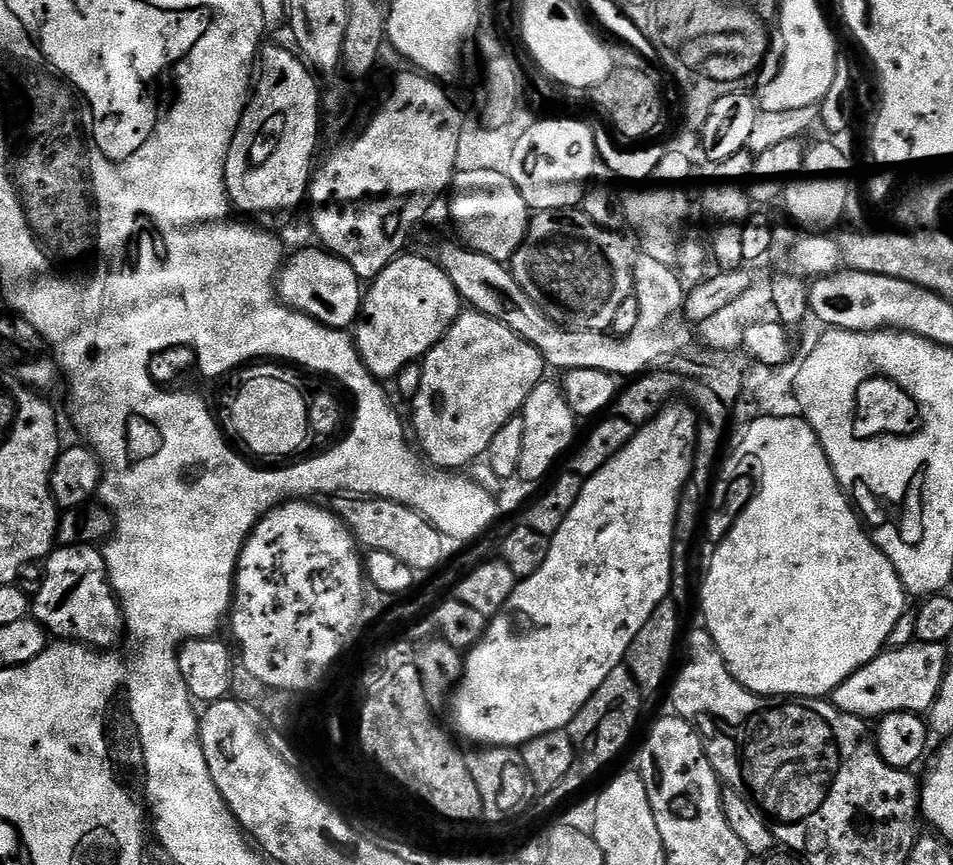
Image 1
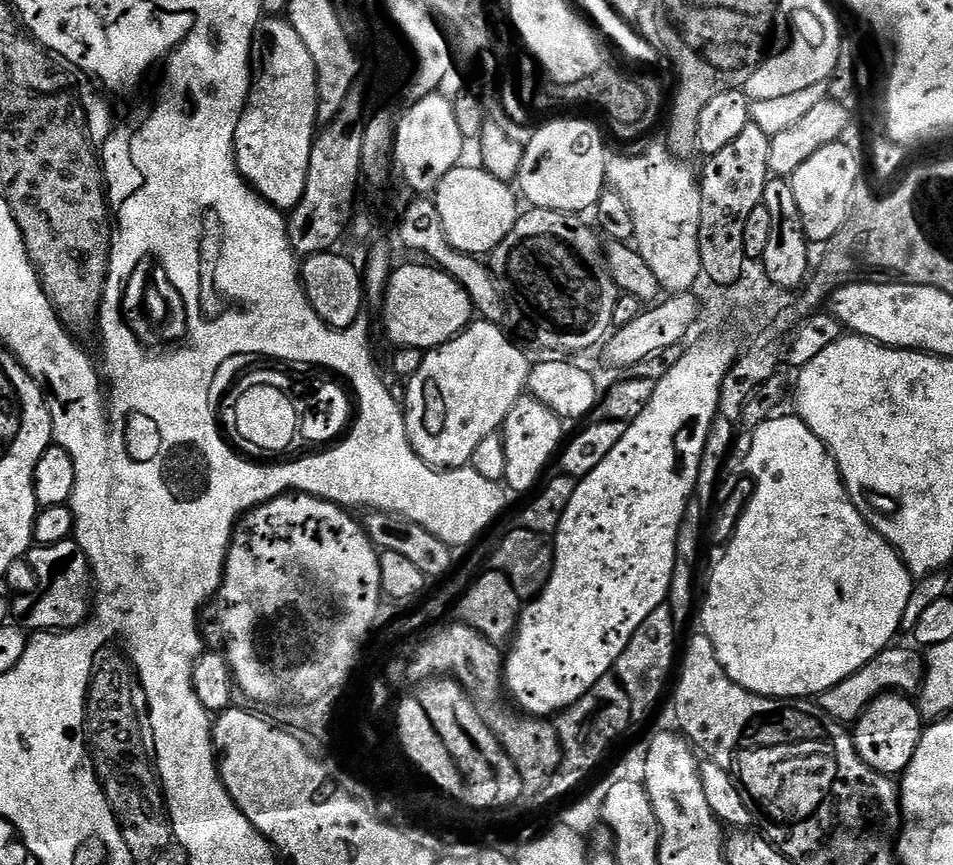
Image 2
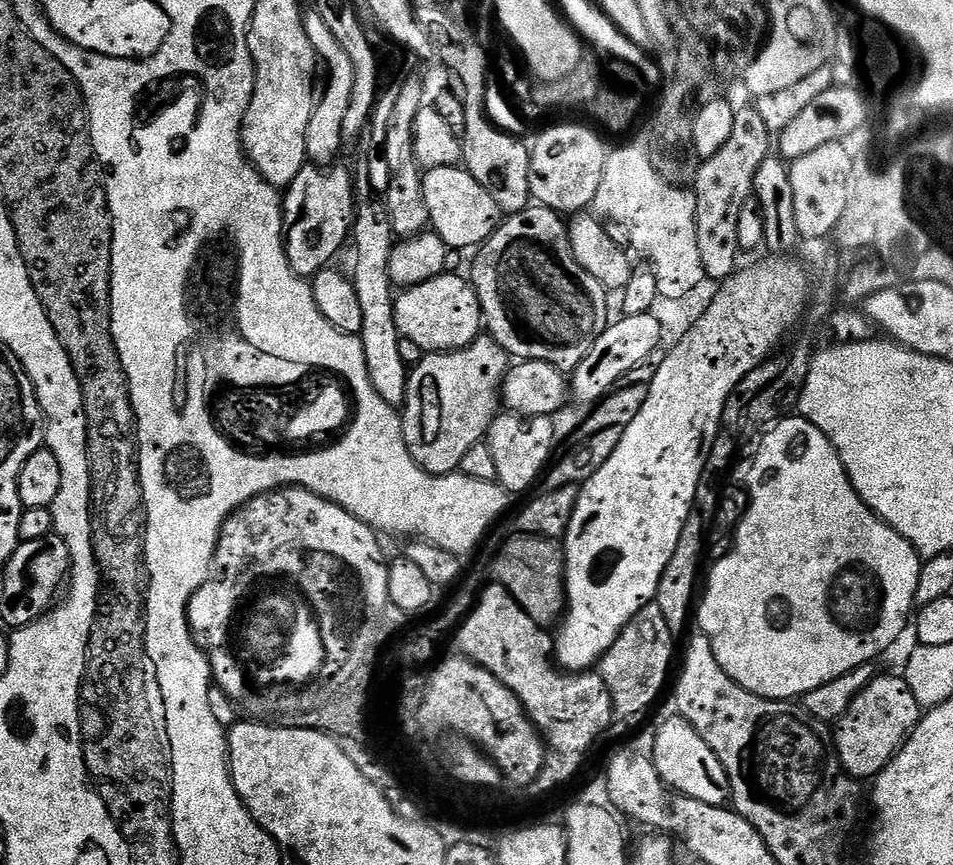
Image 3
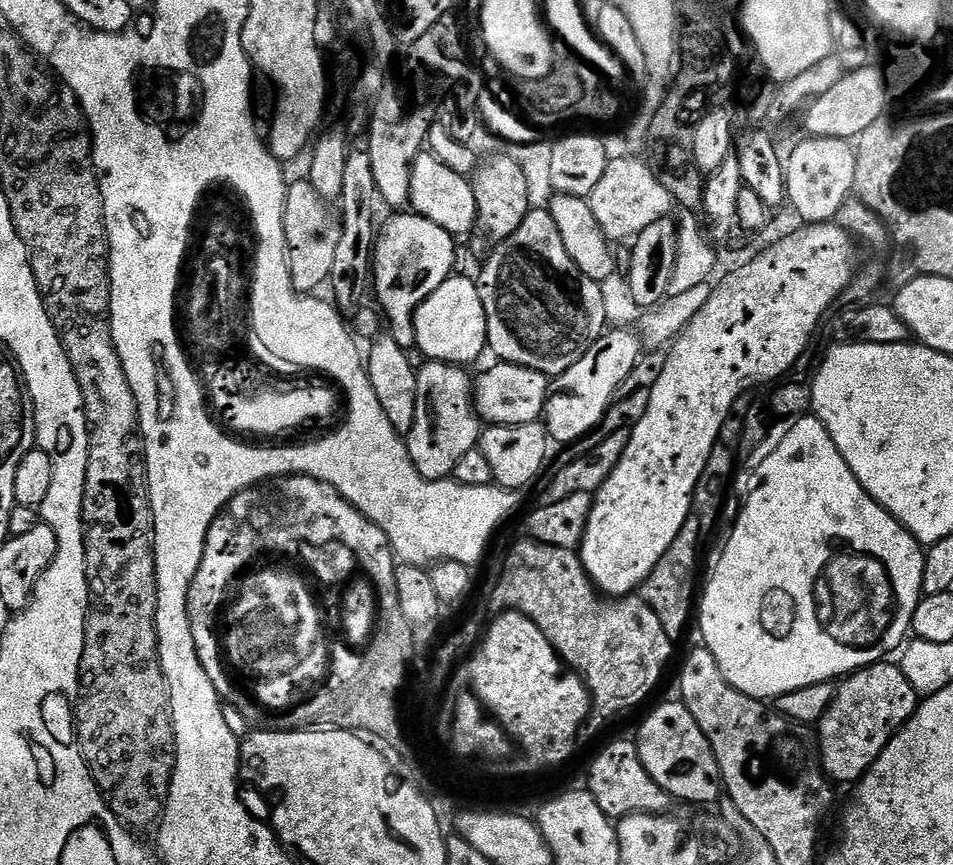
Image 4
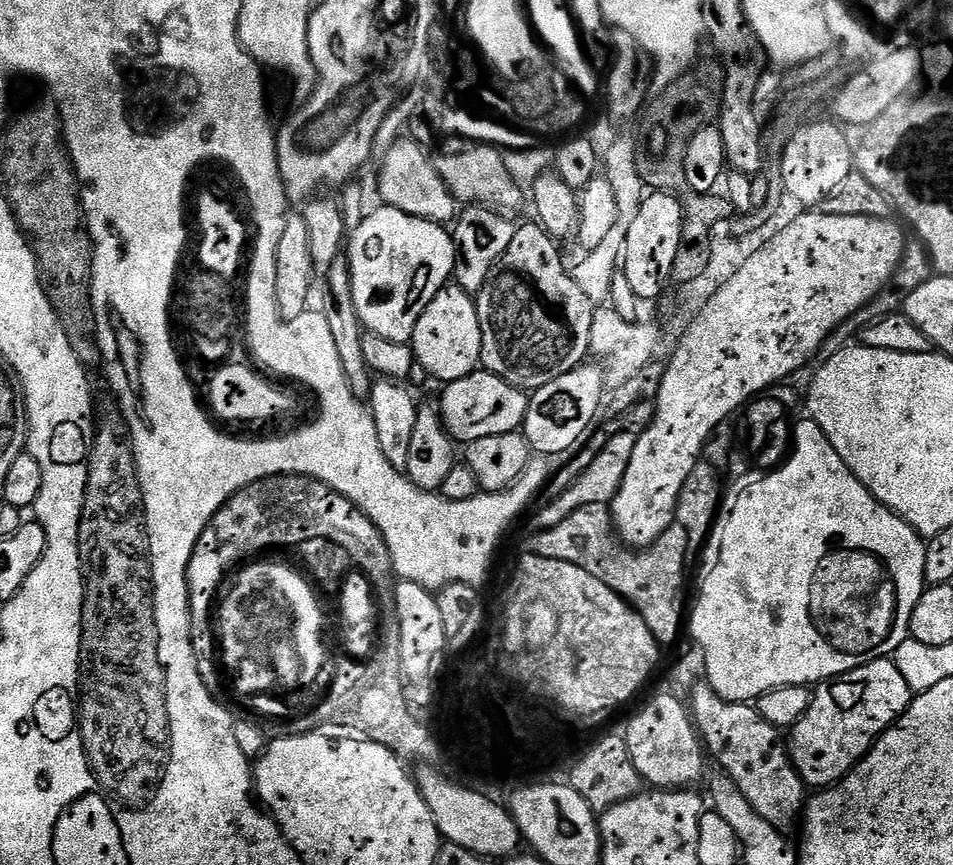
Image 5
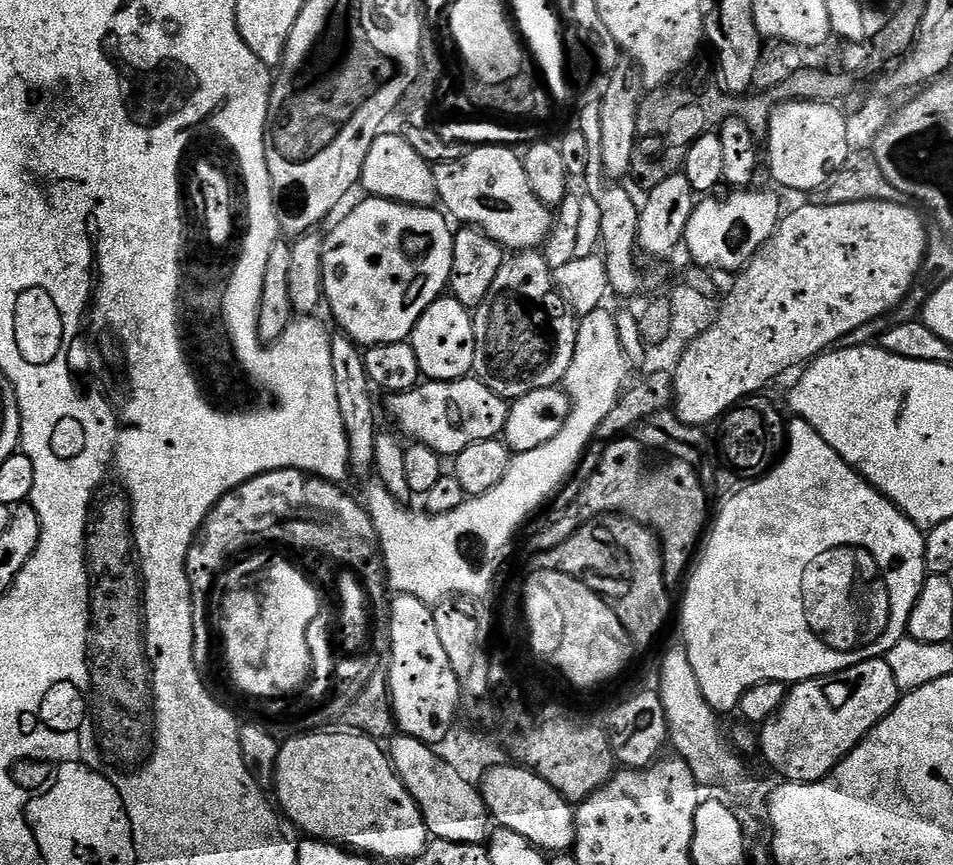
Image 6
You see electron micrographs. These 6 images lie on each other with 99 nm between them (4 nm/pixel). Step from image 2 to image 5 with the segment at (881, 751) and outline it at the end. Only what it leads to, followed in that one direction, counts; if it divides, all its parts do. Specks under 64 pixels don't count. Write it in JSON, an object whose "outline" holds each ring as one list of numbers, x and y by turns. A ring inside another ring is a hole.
{"outline":[[892,658,872,660,841,676,821,680,815,685,806,714,802,714,802,718,790,729,786,740,788,755,792,757,792,764,804,779,805,785,812,787,813,784,813,789,823,790,840,783,876,745,878,737,907,710,913,695,910,686,906,686,906,678,902,678,895,659]]}

